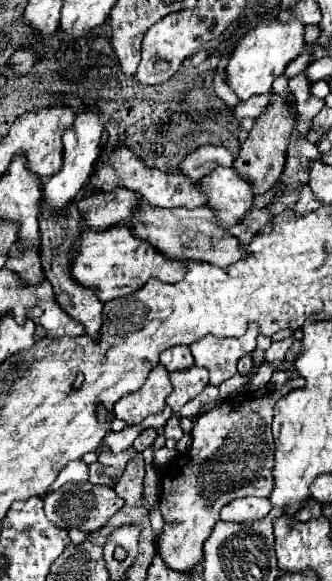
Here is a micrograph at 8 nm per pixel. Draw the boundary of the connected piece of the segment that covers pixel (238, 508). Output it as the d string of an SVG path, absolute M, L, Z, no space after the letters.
M245 497L245 499L233 499L221 509L221 521L235 521L235 523L245 523L245 521L259 521L267 517L271 511L271 501L269 499L259 499L259 497Z

